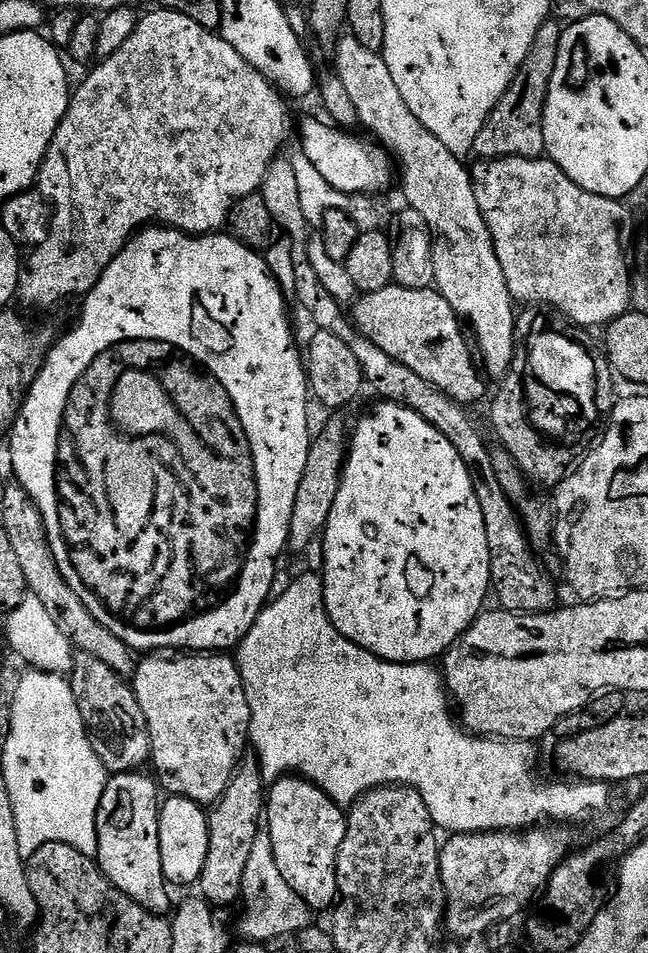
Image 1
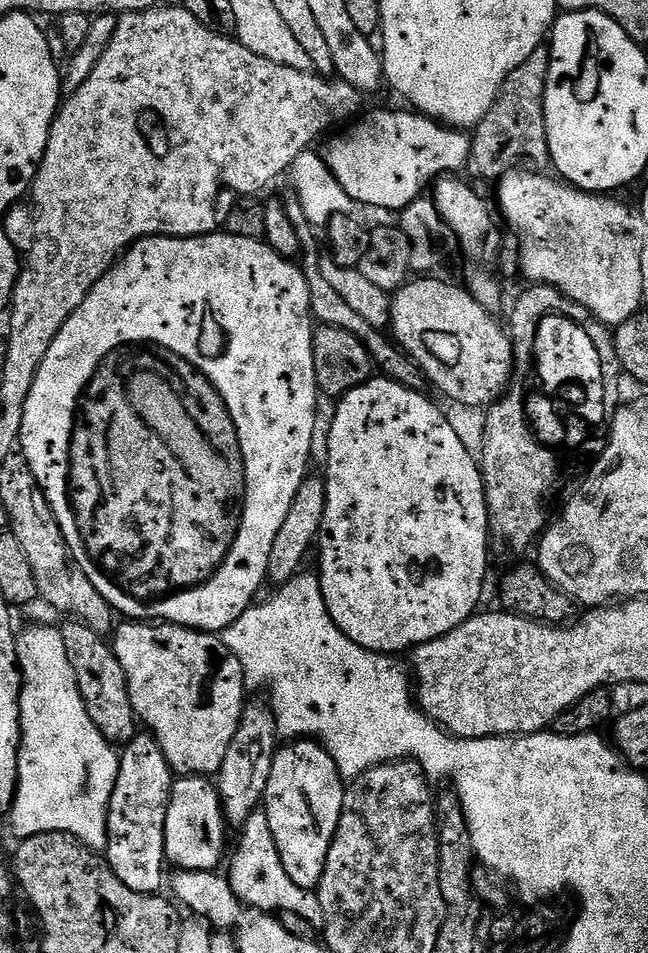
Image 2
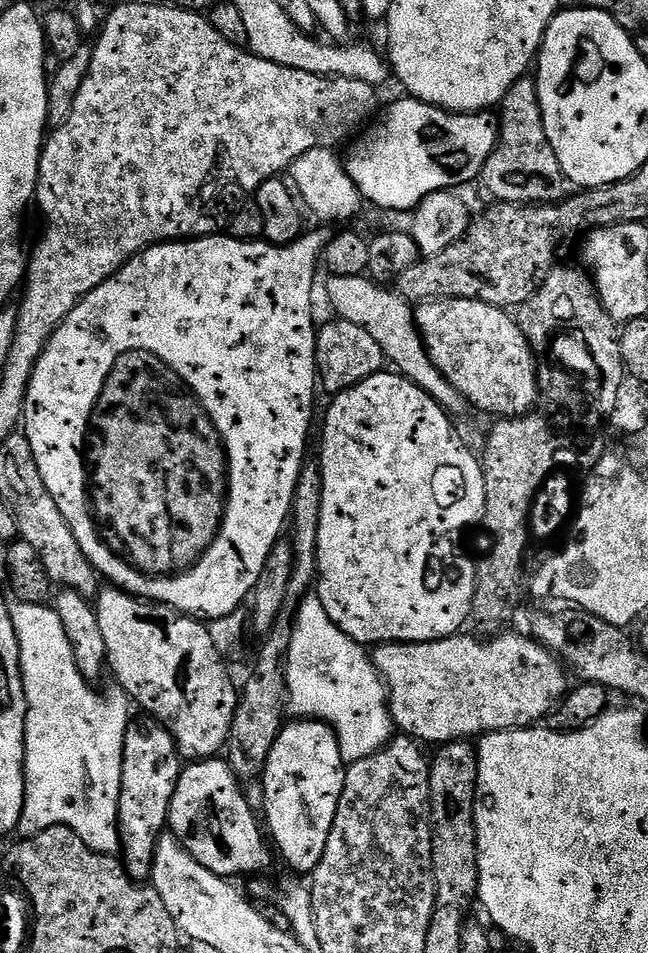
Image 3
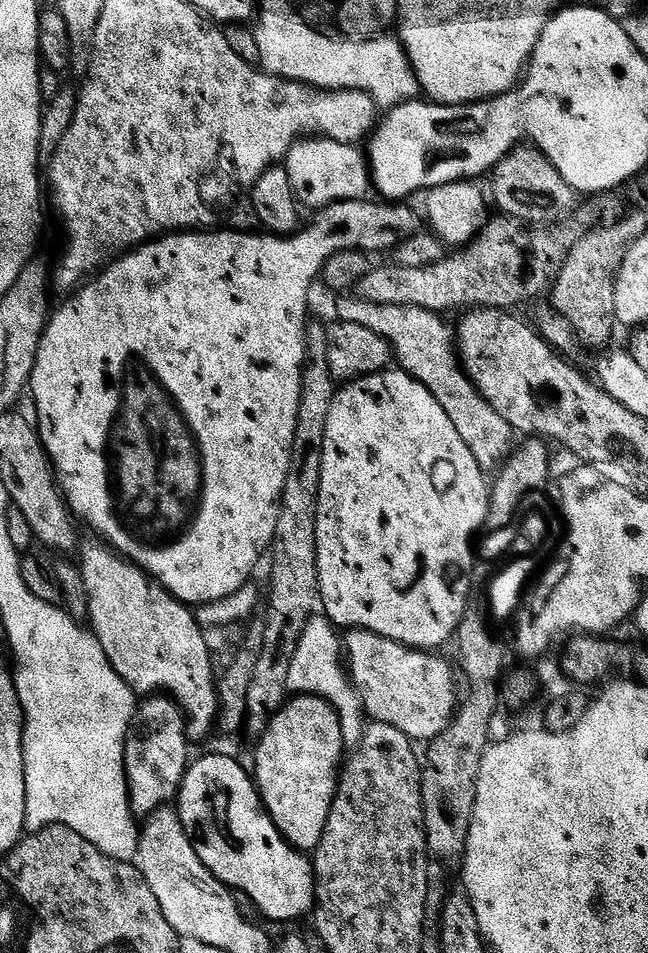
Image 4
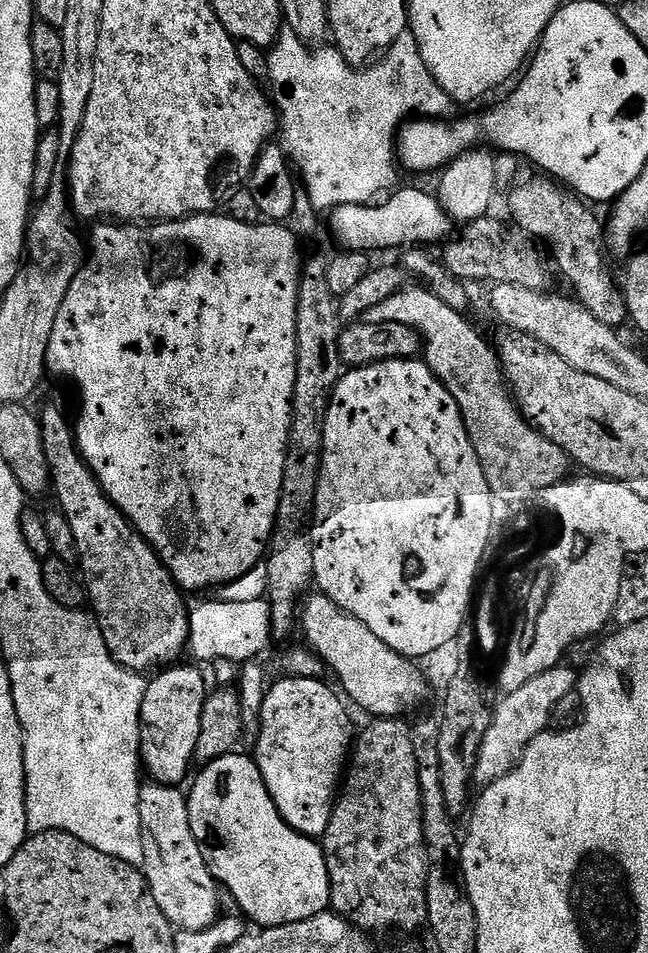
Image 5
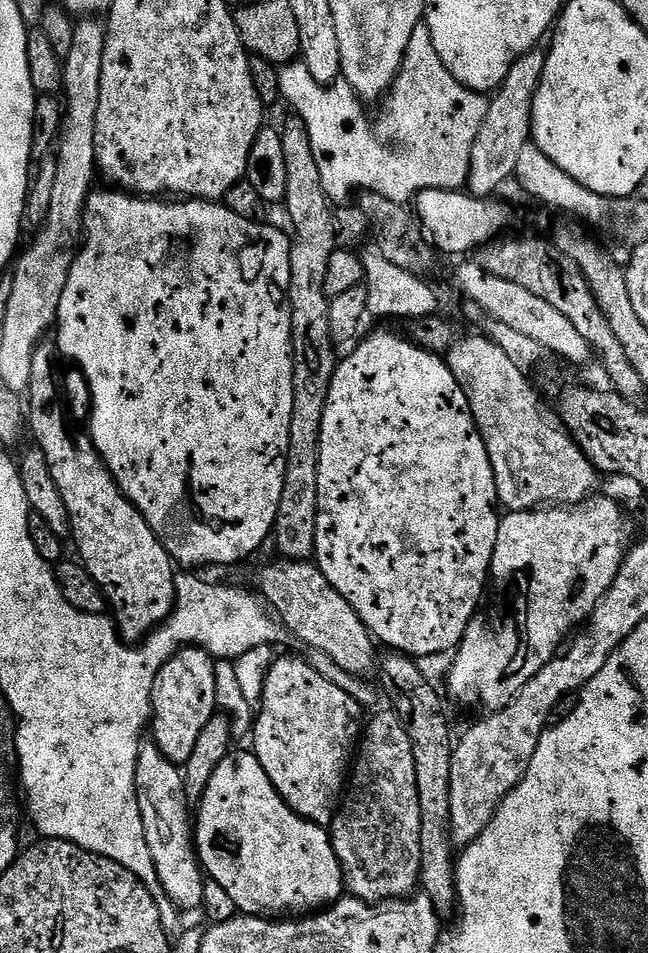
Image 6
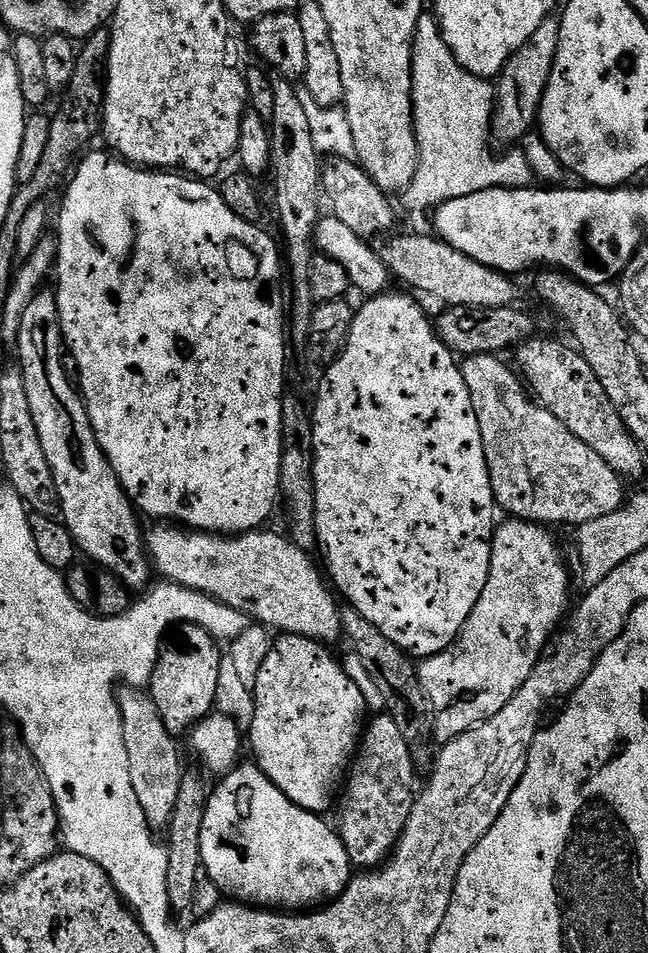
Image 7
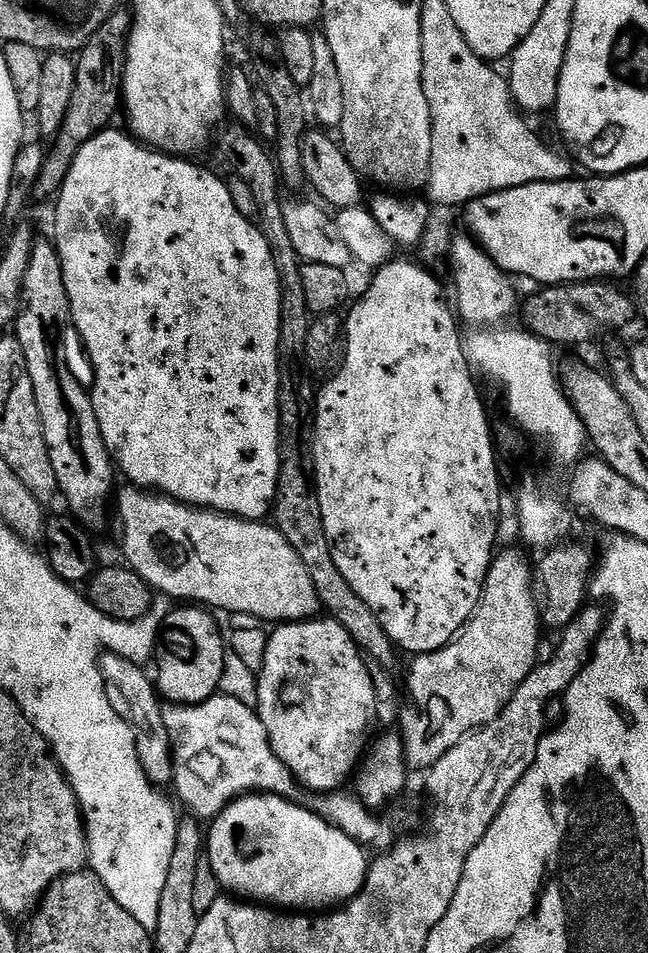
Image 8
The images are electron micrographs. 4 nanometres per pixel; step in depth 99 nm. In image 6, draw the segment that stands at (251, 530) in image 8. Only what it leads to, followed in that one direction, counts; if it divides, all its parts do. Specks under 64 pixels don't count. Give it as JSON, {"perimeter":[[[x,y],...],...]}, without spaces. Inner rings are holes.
{"perimeter":[[[283,558],[277,561],[277,564],[266,565],[260,572],[259,595],[263,603],[291,635],[298,637],[301,645],[314,646],[314,650],[322,650],[322,654],[334,658],[342,670],[367,677],[368,671],[377,667],[378,652],[372,649],[374,637],[362,618],[358,618],[354,606],[326,582],[315,563]]]}

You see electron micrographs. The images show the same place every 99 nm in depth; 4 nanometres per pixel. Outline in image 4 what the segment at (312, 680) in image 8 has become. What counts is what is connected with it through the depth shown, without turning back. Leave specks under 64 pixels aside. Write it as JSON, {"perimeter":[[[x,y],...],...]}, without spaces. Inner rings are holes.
{"perimeter":[[[297,695],[289,699],[288,703],[271,717],[268,727],[264,729],[259,740],[260,745],[255,745],[254,748],[256,755],[254,783],[260,789],[264,807],[293,848],[299,848],[305,854],[311,853],[322,842],[322,834],[330,818],[330,806],[336,797],[336,785],[342,771],[342,761],[346,756],[340,715],[321,696]]]}

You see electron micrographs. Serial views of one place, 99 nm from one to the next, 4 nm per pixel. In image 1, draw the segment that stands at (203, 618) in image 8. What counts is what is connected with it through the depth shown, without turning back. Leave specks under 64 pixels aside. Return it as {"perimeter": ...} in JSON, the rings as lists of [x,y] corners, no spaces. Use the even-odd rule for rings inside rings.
{"perimeter":[[[143,771],[117,772],[108,781],[102,794],[102,802],[98,806],[96,829],[98,830],[98,850],[95,861],[106,874],[106,878],[122,894],[126,894],[138,906],[157,914],[167,913],[167,908],[173,907],[168,897],[170,885],[164,879],[162,870],[162,850],[160,849],[160,805],[162,803],[162,789],[151,775],[143,776]]]}

